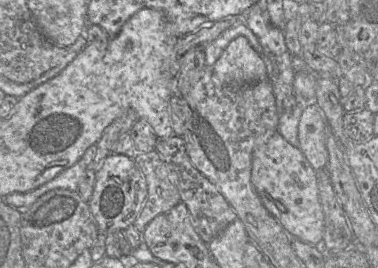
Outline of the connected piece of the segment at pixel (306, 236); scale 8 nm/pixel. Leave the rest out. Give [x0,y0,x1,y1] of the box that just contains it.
[251,131,324,245]

